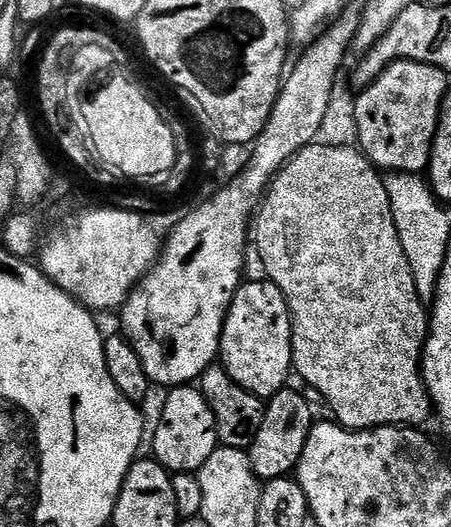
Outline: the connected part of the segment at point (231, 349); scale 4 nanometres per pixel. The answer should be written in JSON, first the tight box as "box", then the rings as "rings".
{"box":[219,280,293,400],"rings":[[[270,280],[263,282],[244,281],[227,313],[223,325],[223,339],[219,345],[221,351],[221,365],[227,374],[237,384],[245,387],[250,394],[264,400],[269,400],[288,385],[287,377],[292,377],[293,363],[291,361],[291,310],[287,306],[287,298],[277,288],[277,284]]]}

